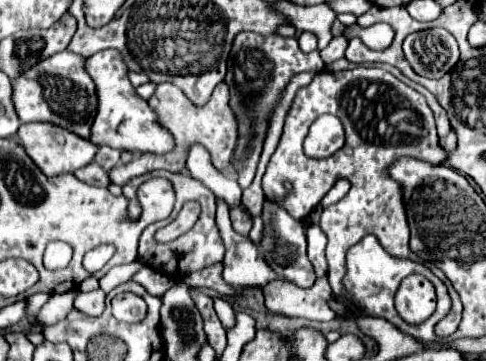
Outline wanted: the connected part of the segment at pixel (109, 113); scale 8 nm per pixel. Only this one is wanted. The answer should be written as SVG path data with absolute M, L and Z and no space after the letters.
M107 49L95 53L85 61L85 71L93 79L97 87L97 115L91 127L91 141L95 145L109 145L119 151L139 151L139 153L167 153L173 149L173 137L159 123L155 111L135 93L127 73L125 61L121 61L121 53L115 49Z

